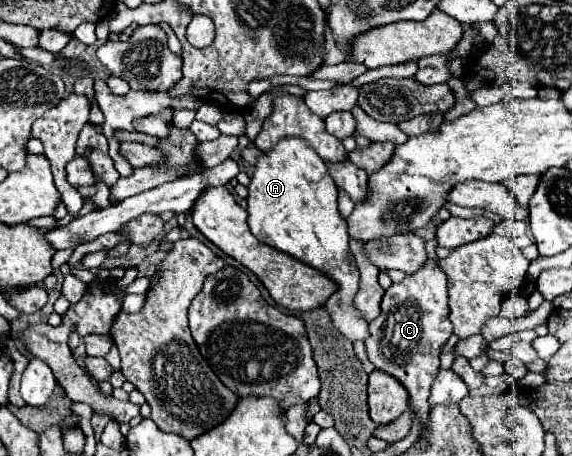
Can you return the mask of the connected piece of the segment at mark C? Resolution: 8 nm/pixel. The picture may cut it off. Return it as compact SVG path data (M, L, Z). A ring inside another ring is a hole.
M425 261L425 265L415 273L407 275L401 283L391 285L381 301L381 315L369 323L369 339L365 341L367 357L375 369L395 377L405 385L409 395L409 407L415 411L421 423L421 437L425 437L429 427L429 389L439 373L439 353L441 347L453 333L449 321L447 303L447 275L435 265L435 261Z

